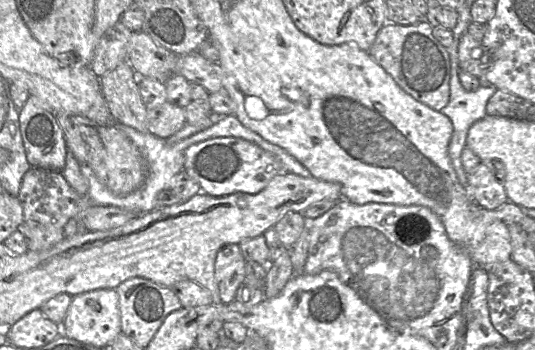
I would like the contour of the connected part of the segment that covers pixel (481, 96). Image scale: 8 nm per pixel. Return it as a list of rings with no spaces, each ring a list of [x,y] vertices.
[[[452,42],[452,44],[447,47],[450,60],[450,97],[448,104],[441,110],[441,112],[446,115],[453,124],[453,134],[449,143],[448,152],[452,160],[453,167],[457,174],[460,183],[463,186],[467,186],[467,174],[463,168],[461,154],[463,149],[466,147],[466,139],[469,128],[476,121],[484,118],[486,113],[486,105],[490,97],[495,93],[497,88],[492,84],[488,84],[484,78],[479,78],[480,87],[476,91],[468,92],[466,91],[459,79],[459,59],[458,59],[458,46],[459,42]]]

